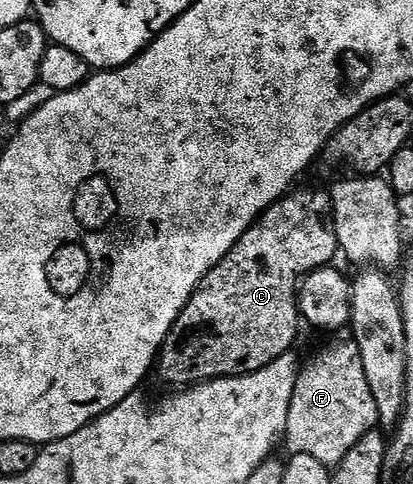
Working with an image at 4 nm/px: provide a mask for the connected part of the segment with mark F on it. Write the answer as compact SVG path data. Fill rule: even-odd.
M347 340L320 351L307 366L305 363L299 369L284 444L291 455L314 456L325 466L336 468L380 421L358 343Z

